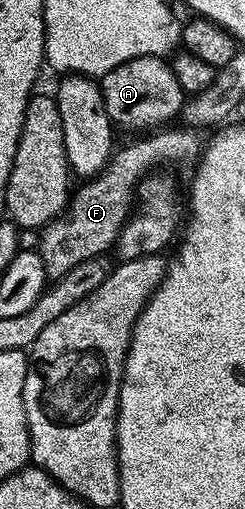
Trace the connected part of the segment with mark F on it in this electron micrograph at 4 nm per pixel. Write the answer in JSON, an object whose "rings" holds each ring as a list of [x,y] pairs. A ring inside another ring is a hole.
{"rings":[[[160,129],[155,133],[145,134],[143,137],[136,137],[133,143],[128,143],[124,148],[117,150],[108,162],[106,170],[95,176],[91,181],[83,184],[84,188],[80,192],[71,196],[70,202],[63,216],[43,228],[40,236],[40,246],[38,248],[44,268],[48,273],[49,280],[55,281],[61,279],[63,275],[70,269],[74,269],[74,265],[78,265],[83,259],[98,259],[105,253],[117,246],[120,232],[124,230],[124,226],[128,223],[132,211],[132,198],[136,195],[136,186],[153,169],[160,169],[163,163],[188,163],[197,158],[202,151],[202,142],[195,130],[183,129],[184,131],[168,131],[172,129]]]}

